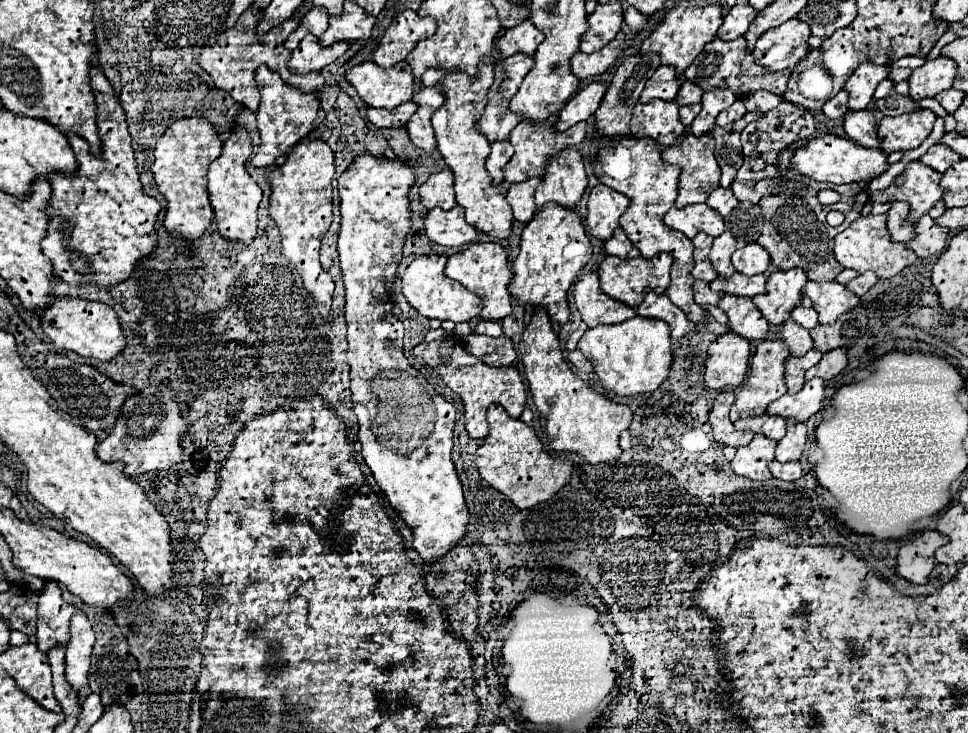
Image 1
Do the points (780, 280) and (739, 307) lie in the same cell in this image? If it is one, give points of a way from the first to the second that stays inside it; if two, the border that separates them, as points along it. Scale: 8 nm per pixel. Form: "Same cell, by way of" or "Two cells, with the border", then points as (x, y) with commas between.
Two cells, with the border (752, 299), (754, 304), (760, 309), (760, 312), (762, 312), (764, 318), (766, 318), (771, 327)

